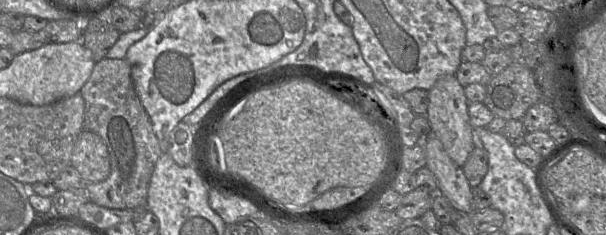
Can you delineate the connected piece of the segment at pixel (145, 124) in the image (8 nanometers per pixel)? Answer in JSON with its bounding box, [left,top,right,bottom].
[79,57,162,209]

